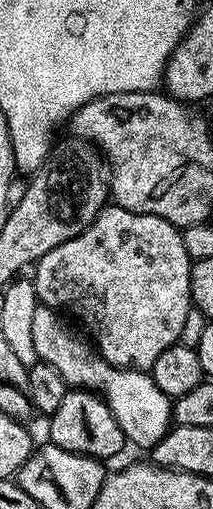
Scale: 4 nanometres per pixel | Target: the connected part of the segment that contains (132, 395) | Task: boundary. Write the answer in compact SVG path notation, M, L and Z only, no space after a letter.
M40 306L35 311L33 340L40 361L54 366L72 389L85 388L89 392L98 392L109 406L109 410L113 410L113 418L117 418L124 437L130 443L132 440L144 450L154 448L157 442L161 442L168 428L172 427L172 397L166 396L146 371L118 368L110 364L88 341L87 345L73 329L67 328L66 322L68 323L54 308Z

